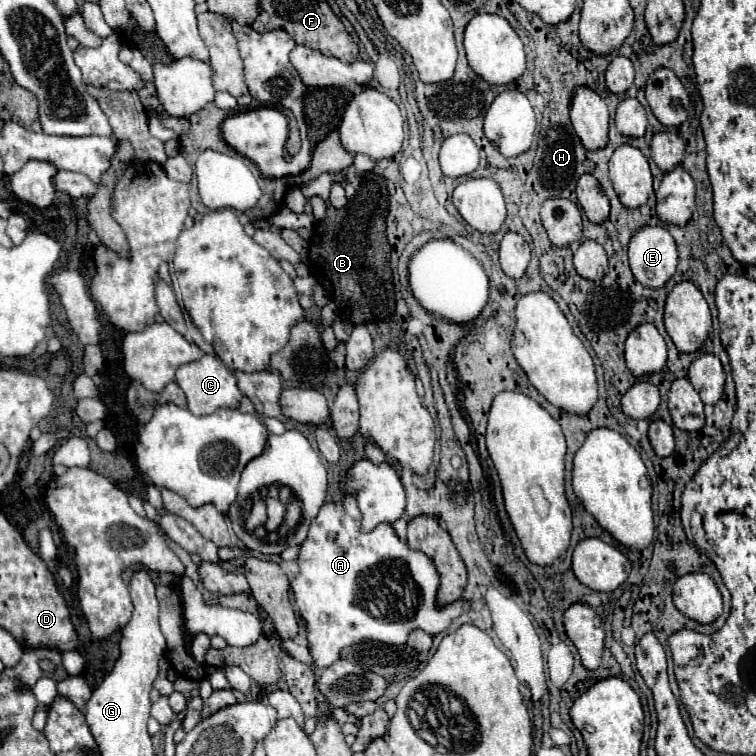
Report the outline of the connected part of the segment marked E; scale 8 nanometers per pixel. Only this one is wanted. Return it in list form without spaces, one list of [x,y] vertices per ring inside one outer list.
[[[642,226],[630,238],[630,268],[636,280],[648,288],[660,288],[676,272],[678,250],[666,226]]]

